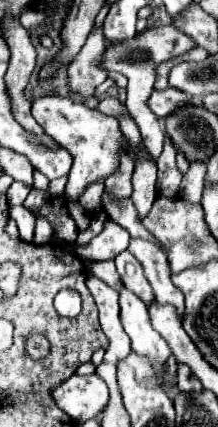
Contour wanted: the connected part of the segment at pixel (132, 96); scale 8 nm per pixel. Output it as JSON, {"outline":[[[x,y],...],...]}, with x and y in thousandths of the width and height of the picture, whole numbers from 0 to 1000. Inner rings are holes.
{"outline":[[[734,59],[734,63],[688,63],[661,77],[615,82],[606,91],[569,91],[541,101],[505,101],[495,115],[477,115],[468,129],[468,152],[486,166],[532,166],[560,171],[569,180],[587,180],[587,260],[615,274],[624,293],[642,297],[651,326],[661,326],[661,344],[679,349],[697,372],[725,372],[743,358],[743,340],[752,340],[752,307],[743,307],[743,283],[725,269],[706,269],[679,251],[679,232],[688,218],[706,213],[706,190],[716,190],[716,157],[734,148],[780,143],[789,133],[844,129],[872,115],[890,115],[899,101],[890,91],[872,91],[853,77],[835,77],[807,59]]]}

